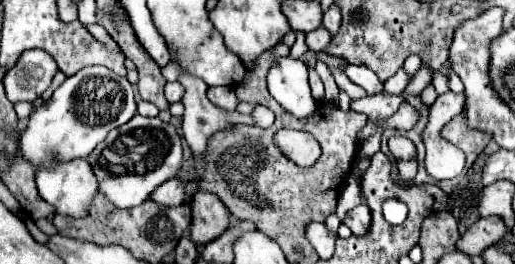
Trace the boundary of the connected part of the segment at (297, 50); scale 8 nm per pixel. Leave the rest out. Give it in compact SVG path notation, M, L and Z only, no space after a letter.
M300 31L296 32L295 45L291 47L291 53L289 53L289 55L291 55L293 59L299 59L299 57L301 57L301 55L303 55L303 53L307 51L305 37L306 37L305 33L300 32Z

